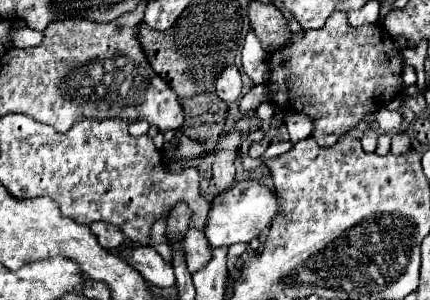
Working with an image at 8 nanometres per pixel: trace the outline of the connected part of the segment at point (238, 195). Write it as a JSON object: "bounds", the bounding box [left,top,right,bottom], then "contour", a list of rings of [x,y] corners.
{"bounds":[206,180,280,248],"contour":[[[242,180],[236,186],[232,186],[226,192],[226,198],[214,198],[210,214],[206,218],[206,238],[212,248],[218,246],[232,246],[236,242],[250,242],[252,238],[258,238],[272,220],[280,214],[280,198],[276,190],[270,190],[262,180]]]}

